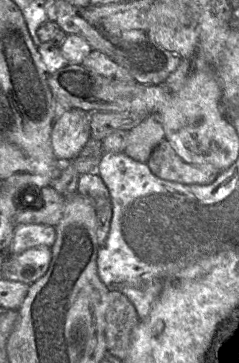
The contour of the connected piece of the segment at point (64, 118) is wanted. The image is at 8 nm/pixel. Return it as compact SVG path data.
M72 108L54 121L51 143L61 165L79 156L89 140L89 115L85 111Z

